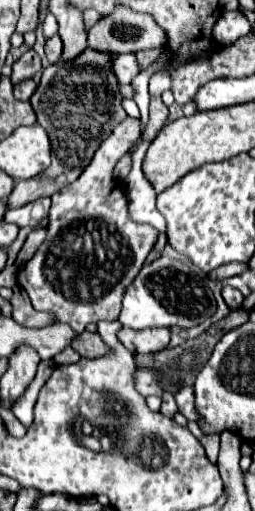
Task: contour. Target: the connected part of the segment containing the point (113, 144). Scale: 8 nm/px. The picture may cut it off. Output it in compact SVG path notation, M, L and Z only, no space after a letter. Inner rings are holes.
M127 116L121 126L117 126L109 138L101 142L97 148L93 160L89 166L83 170L83 174L65 190L59 190L57 194L51 196L51 212L49 212L49 226L47 226L47 238L35 252L35 256L21 268L17 274L17 284L29 294L31 304L35 310L54 311L57 323L66 323L77 333L81 334L87 324L99 322L99 320L109 320L113 322L119 312L121 312L121 298L125 288L135 280L139 274L147 254L151 252L155 240L157 240L157 230L147 226L147 224L137 224L129 218L127 212L127 196L113 180L113 168L117 160L129 150L129 146L139 138L141 134L141 120Z

